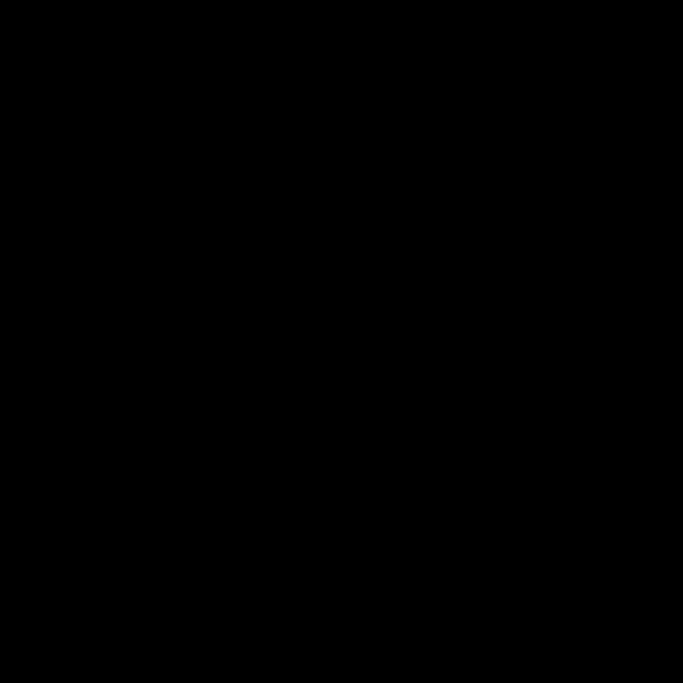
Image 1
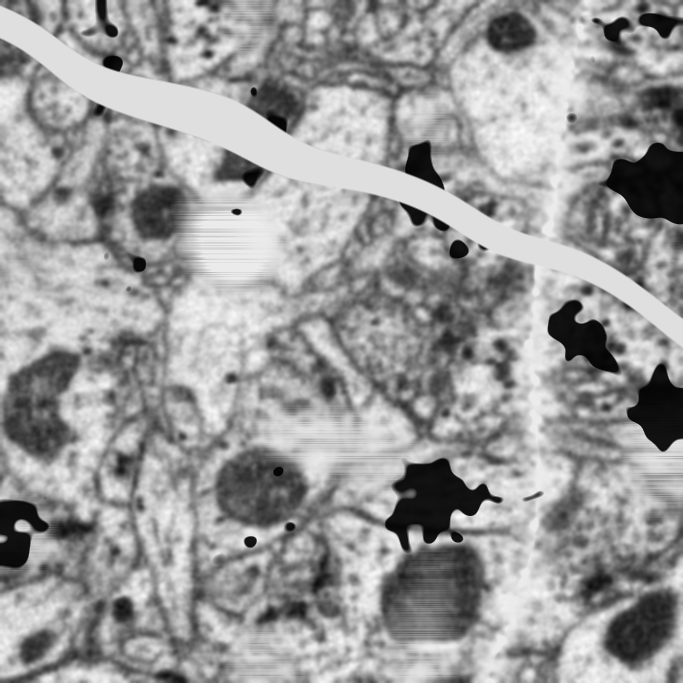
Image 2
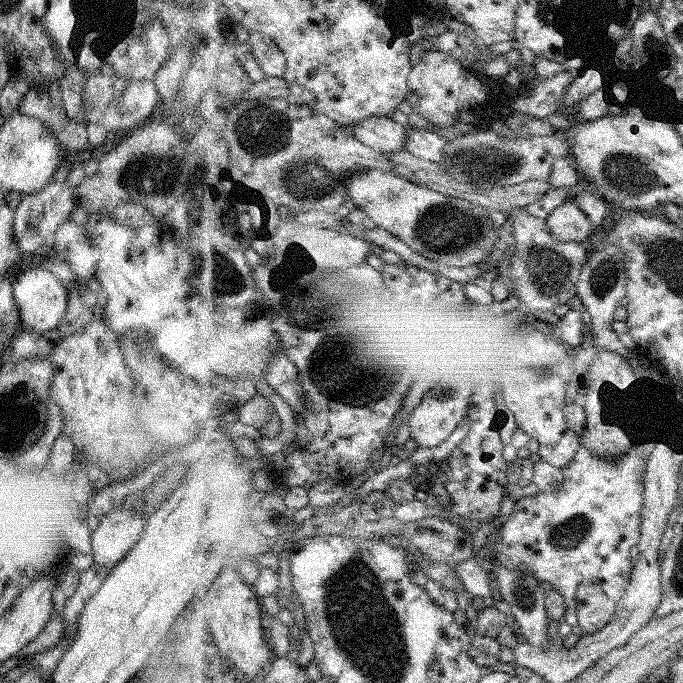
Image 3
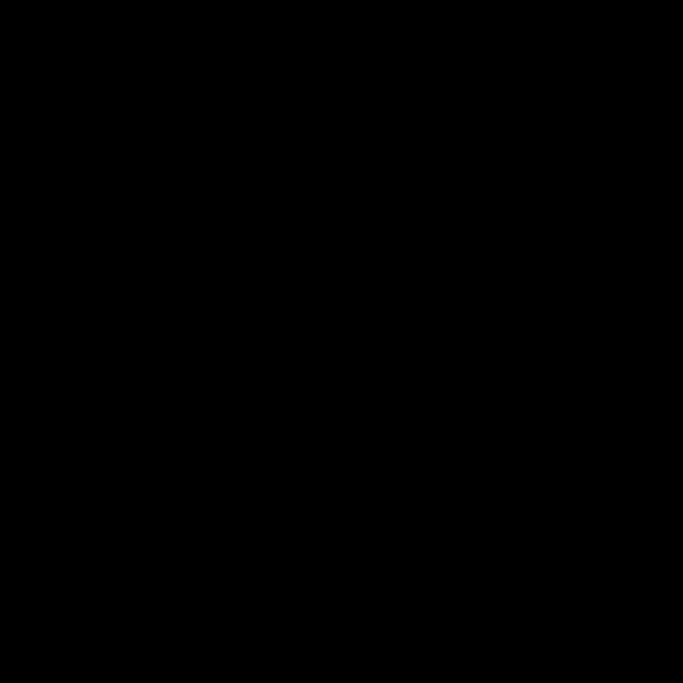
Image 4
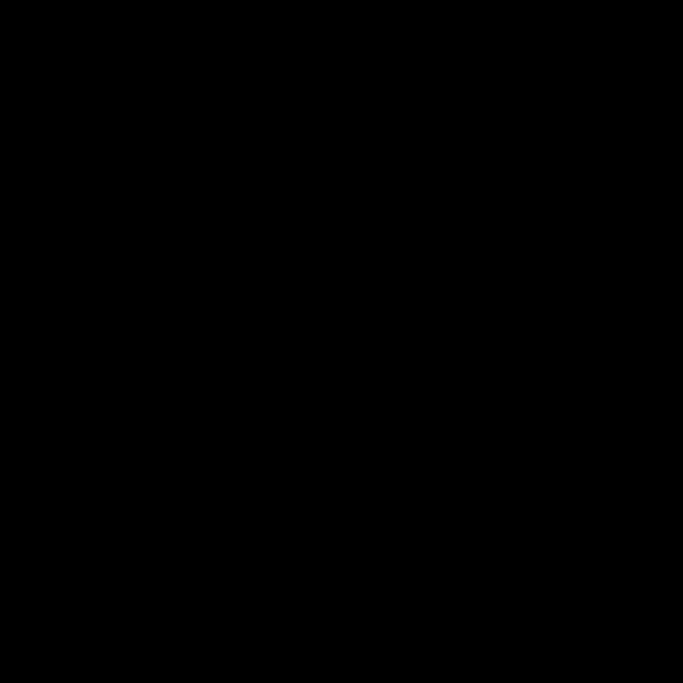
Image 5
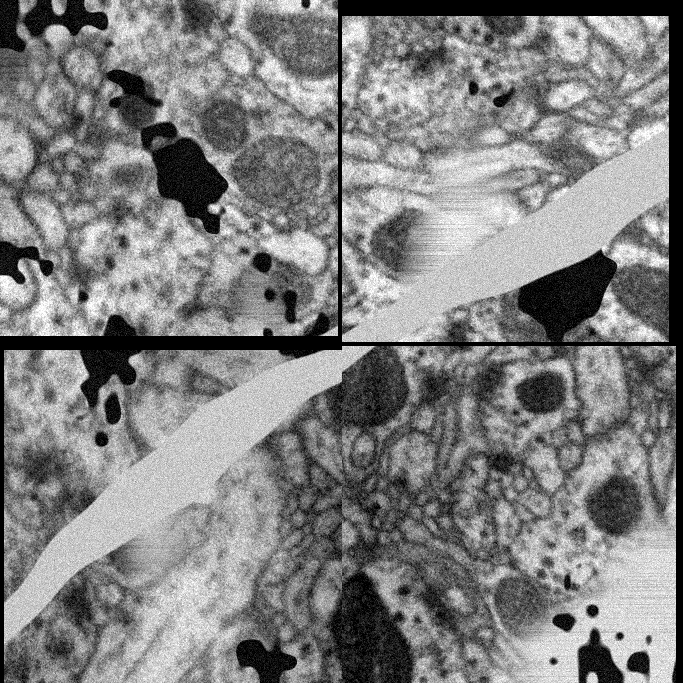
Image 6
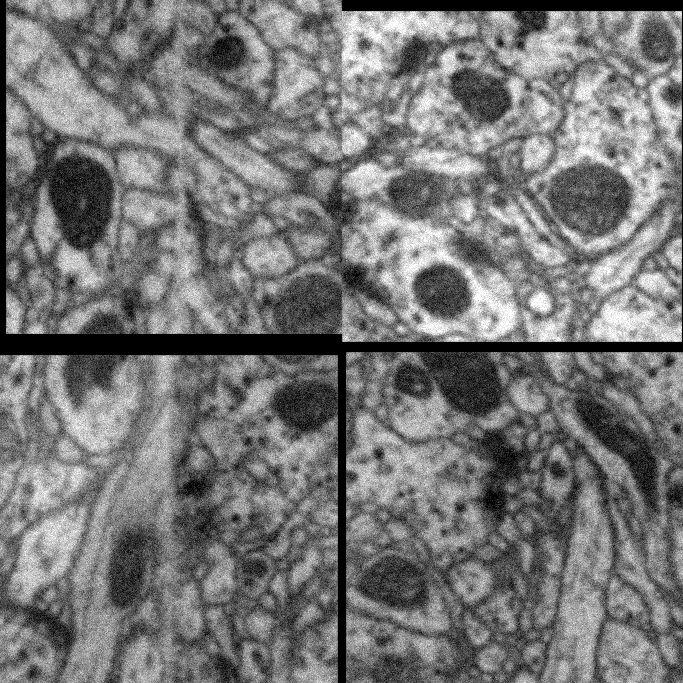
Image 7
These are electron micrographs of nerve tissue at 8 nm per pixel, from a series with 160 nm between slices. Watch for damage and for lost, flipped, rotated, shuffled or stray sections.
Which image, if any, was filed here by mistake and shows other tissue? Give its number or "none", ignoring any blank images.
2

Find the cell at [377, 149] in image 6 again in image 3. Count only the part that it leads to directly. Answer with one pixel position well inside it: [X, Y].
[386, 135]

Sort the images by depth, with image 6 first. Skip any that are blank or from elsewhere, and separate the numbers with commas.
6, 3, 7

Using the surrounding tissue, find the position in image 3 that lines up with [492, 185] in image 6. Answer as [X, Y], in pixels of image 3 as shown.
[542, 191]

